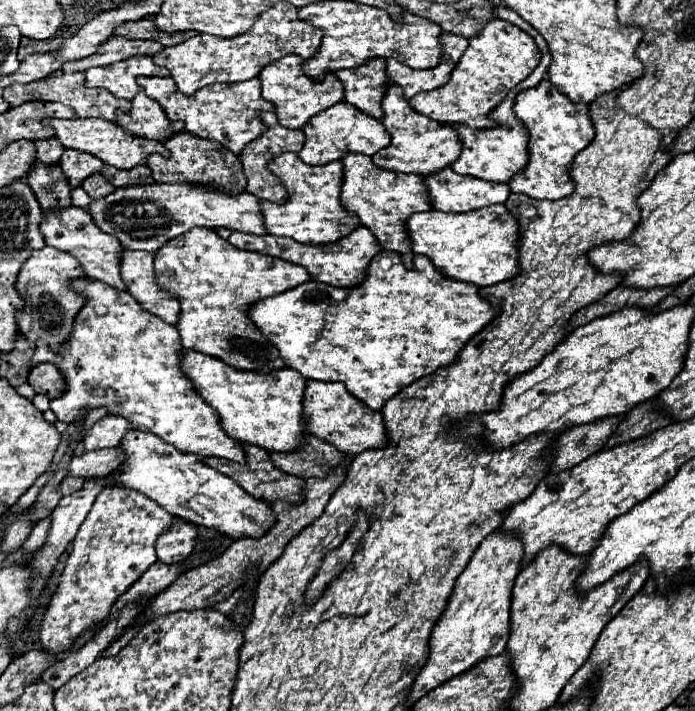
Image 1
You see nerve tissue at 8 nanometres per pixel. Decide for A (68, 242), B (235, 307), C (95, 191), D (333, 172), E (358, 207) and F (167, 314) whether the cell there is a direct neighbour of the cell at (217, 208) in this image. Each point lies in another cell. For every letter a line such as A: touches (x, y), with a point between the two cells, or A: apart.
A: touches (106, 232)
B: touches (185, 232)
C: touches (104, 196)
D: touches (262, 217)
E: apart
F: touches (140, 250)

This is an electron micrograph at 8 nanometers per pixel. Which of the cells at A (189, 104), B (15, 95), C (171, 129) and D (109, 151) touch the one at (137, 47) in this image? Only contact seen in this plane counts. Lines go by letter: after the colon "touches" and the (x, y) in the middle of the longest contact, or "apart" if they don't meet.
A: apart
B: touches (72, 72)
C: apart
D: apart

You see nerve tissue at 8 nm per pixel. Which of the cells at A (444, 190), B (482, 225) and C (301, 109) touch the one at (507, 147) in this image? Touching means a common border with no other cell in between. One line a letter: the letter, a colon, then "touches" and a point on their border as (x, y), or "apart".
A: touches (477, 177)
B: apart
C: apart

